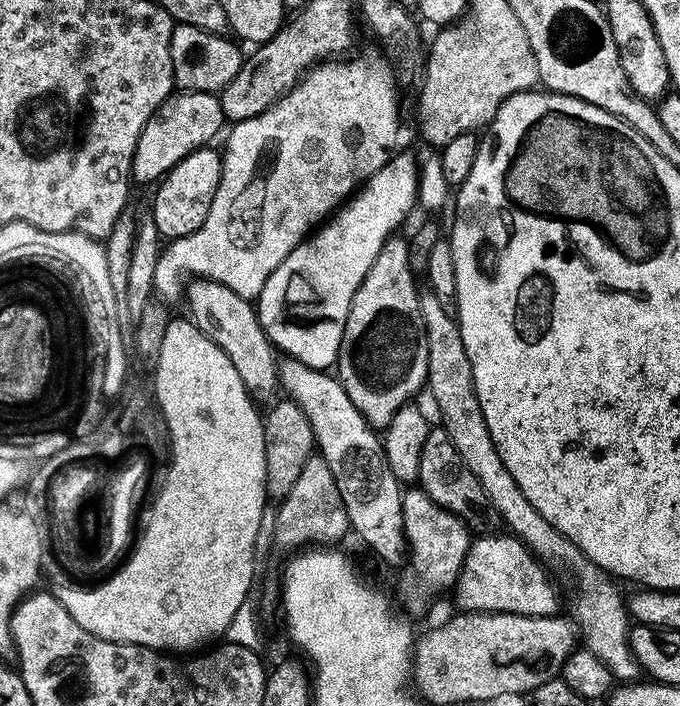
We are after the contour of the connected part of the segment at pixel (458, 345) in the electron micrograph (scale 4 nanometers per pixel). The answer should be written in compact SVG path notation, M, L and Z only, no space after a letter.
M430 290L420 292L420 309L428 343L426 388L427 391L432 391L432 400L440 411L439 423L450 434L458 454L462 454L462 462L466 462L466 466L474 470L478 482L482 482L482 490L486 490L492 503L492 512L504 519L504 524L508 527L505 529L511 535L519 537L545 565L557 564L560 568L569 568L576 575L580 585L576 588L577 600L572 604L570 616L582 637L583 647L588 648L590 654L602 658L606 670L610 670L617 681L639 681L642 669L628 644L630 617L625 593L620 593L621 585L597 561L585 556L584 551L574 541L566 538L550 522L546 522L546 518L542 518L542 514L534 510L534 506L530 506L514 474L506 470L494 438L490 438L490 430L486 426L478 394L474 390L470 358L466 358L466 346L462 346L462 334L455 316L442 310L442 302L438 302L438 298Z

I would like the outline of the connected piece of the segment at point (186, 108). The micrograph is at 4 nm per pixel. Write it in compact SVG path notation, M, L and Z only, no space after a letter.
M177 91L163 100L160 109L146 122L134 150L131 179L135 183L137 180L140 184L148 184L156 179L159 181L189 154L211 145L213 143L211 140L219 134L220 127L225 127L225 124L217 93Z

